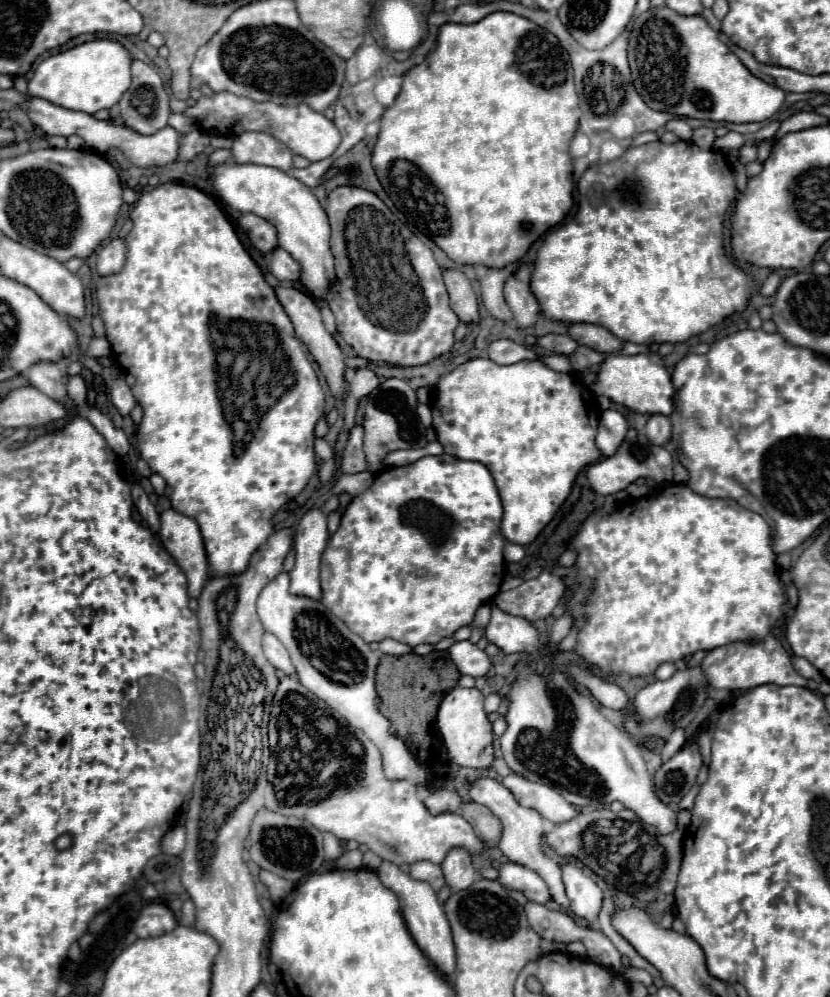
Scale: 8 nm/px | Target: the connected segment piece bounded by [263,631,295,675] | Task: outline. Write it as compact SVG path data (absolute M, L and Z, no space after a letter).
M269 631L263 633L263 651L265 651L265 657L269 659L269 663L271 663L273 667L281 669L281 671L287 673L287 675L293 675L293 673L295 673L287 649L285 649L283 643L281 643L273 633L269 633Z

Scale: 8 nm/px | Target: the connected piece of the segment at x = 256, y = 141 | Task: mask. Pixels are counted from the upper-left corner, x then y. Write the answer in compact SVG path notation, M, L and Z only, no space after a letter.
M241 133L233 141L233 163L269 165L281 171L293 169L293 153L267 133Z

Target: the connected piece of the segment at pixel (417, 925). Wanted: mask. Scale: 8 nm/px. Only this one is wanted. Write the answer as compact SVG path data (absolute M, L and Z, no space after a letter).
M383 861L383 865L377 869L377 875L379 875L381 883L385 883L385 887L395 891L397 897L401 899L401 911L405 915L405 923L407 923L413 939L425 953L425 957L433 963L433 967L437 971L441 971L445 977L451 977L455 971L455 947L453 947L453 937L449 931L449 921L445 919L443 905L437 901L435 891L429 887L429 883L411 879L407 873L397 869L395 863L389 863L389 861Z

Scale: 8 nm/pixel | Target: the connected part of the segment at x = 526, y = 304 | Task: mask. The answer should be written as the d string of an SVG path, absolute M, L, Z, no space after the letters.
M525 263L505 283L505 301L509 303L519 329L535 325L539 315L539 303L529 289L529 281L531 281L529 277L531 277L531 271L529 271L529 265Z

